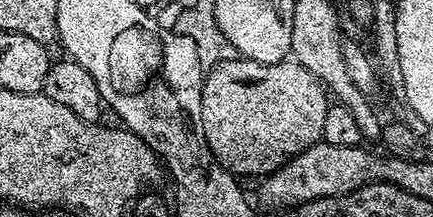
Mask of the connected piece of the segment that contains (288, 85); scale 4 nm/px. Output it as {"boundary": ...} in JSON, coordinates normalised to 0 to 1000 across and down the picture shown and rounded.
{"boundary":[[[536,258],[510,281],[471,346],[471,401],[457,447],[457,498],[467,516],[467,590],[492,719],[517,779],[547,811],[598,825],[630,802],[665,733],[688,719],[748,631],[744,590],[762,484],[748,396],[714,323],[681,276],[642,295],[605,295],[584,267]]]}

